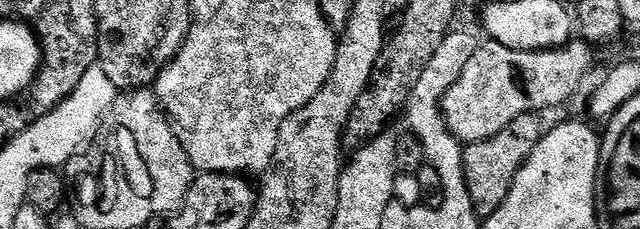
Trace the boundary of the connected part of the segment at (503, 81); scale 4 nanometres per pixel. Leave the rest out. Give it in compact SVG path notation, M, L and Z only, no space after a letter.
M580 41L570 42L551 51L520 51L507 49L501 43L482 42L475 49L475 57L467 69L463 69L459 81L455 81L455 85L451 85L443 97L441 114L445 117L445 125L454 139L468 145L495 137L495 133L507 129L515 117L545 111L548 107L561 107L580 89L585 74L593 67L593 55L594 48Z

